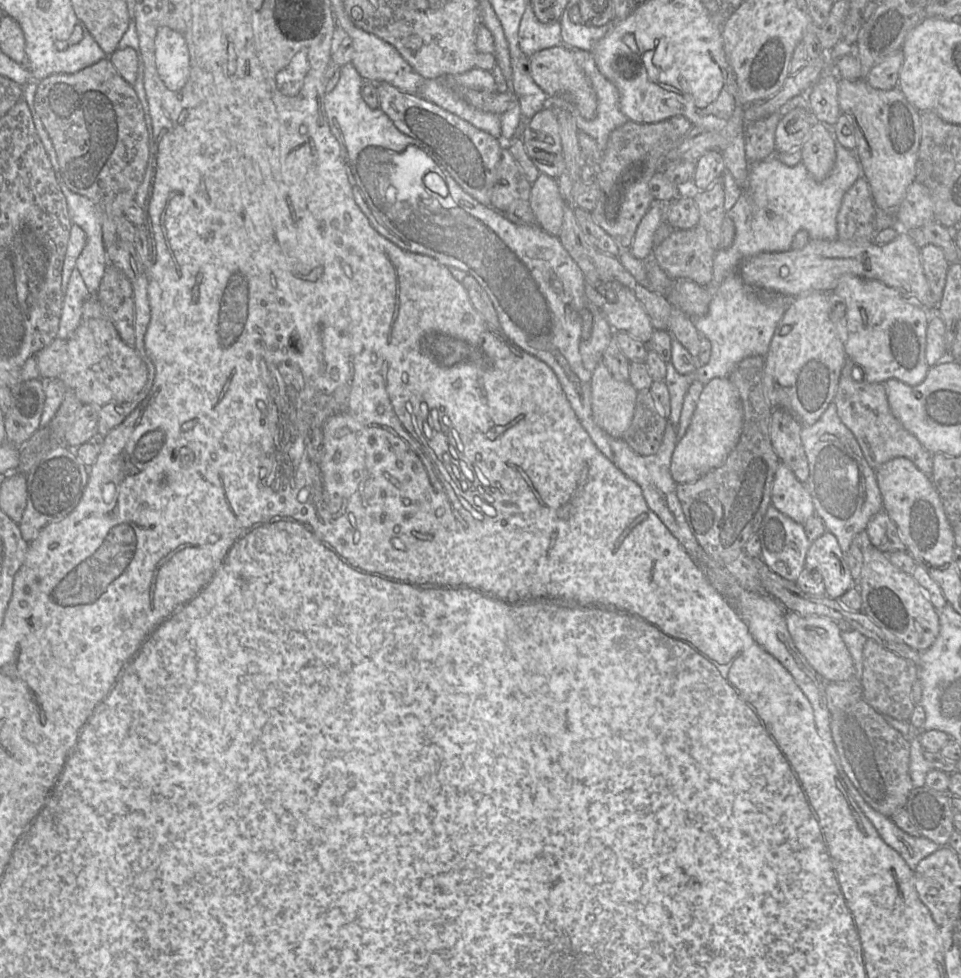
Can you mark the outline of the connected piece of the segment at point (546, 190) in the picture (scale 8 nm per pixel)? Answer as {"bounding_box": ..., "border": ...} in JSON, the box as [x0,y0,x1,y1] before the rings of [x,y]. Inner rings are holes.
{"bounding_box":[529,173,565,236],"border":[[[540,173],[531,184],[529,205],[536,219],[536,225],[550,235],[558,236],[562,227],[565,200],[558,181]]]}

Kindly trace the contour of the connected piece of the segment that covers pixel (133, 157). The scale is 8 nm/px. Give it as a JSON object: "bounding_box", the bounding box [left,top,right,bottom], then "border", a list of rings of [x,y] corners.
{"bounding_box":[34,58,149,249],"border":[[[109,58],[75,73],[52,74],[37,85],[34,99],[37,111],[57,154],[61,176],[73,192],[90,199],[99,212],[105,249],[118,240],[117,221],[134,204],[135,193],[149,163],[149,138],[141,104]]]}

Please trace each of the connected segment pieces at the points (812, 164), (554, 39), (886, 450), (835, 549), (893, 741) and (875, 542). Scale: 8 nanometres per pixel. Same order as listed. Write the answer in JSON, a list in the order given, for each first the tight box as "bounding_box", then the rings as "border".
[{"bounding_box":[801,123,835,182],"border":[[[820,123],[812,126],[808,141],[801,147],[802,163],[811,177],[822,182],[832,171],[835,160],[835,140]]]},{"bounding_box":[518,4,564,58],"border":[[[530,4],[522,16],[518,39],[521,51],[529,58],[541,50],[564,45],[559,21],[551,24],[541,23]]]},{"bounding_box":[833,357,933,478],"border":[[[847,357],[841,370],[837,391],[833,399],[841,421],[854,434],[868,464],[876,470],[896,457],[910,459],[919,470],[931,478],[933,453],[907,431],[891,412],[883,383],[869,383],[864,368]]]},{"bounding_box":[805,531,855,599],"border":[[[828,531],[811,542],[805,568],[820,573],[825,586],[825,596],[832,599],[839,599],[855,584],[846,554],[843,554],[836,536]]]},{"bounding_box":[831,699,914,818],"border":[[[860,699],[859,701],[849,705],[848,707],[844,708],[841,711],[838,711],[837,713],[834,713],[831,718],[831,731],[832,731],[832,737],[838,752],[838,755],[840,757],[841,765],[843,767],[843,770],[855,789],[859,792],[861,797],[864,799],[864,801],[871,806],[875,811],[881,813],[882,815],[891,818],[894,813],[905,807],[908,797],[910,795],[910,792],[914,788],[912,779],[910,776],[910,748],[911,744],[910,741],[907,740],[903,735],[893,728],[891,725],[887,723],[884,716],[875,711],[864,699]]]},{"bounding_box":[866,509,906,554],"border":[[[884,509],[871,518],[866,531],[871,544],[886,554],[893,551],[906,550],[896,524]]]}]

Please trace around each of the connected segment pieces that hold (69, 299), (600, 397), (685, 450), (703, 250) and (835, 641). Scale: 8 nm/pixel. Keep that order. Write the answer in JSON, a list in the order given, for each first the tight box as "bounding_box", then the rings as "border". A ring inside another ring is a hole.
[{"bounding_box":[56,268,90,340],"border":[[[74,268],[63,295],[62,311],[56,338],[67,340],[81,322],[83,306],[90,293],[79,271]]]},{"bounding_box":[591,361,638,438],"border":[[[600,361],[591,378],[591,410],[596,424],[614,438],[623,438],[634,415],[638,391],[629,381],[616,379]]]},{"bounding_box":[670,377,743,484],"border":[[[726,377],[710,380],[701,392],[691,422],[683,438],[676,443],[672,454],[670,472],[676,484],[691,483],[709,471],[721,467],[737,445],[743,428],[743,406],[738,389]]]},{"bounding_box":[651,226,715,286],"border":[[[703,226],[687,230],[674,230],[662,243],[655,246],[651,256],[658,266],[672,280],[692,280],[700,286],[713,281],[713,258],[715,249],[711,247],[708,233]]]},{"bounding_box":[785,610,855,682],"border":[[[787,610],[785,620],[795,647],[825,681],[840,682],[855,676],[853,659],[841,637],[842,630],[837,622],[826,617],[803,616]]]}]

